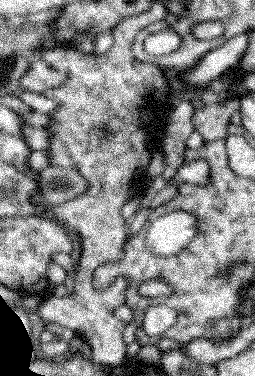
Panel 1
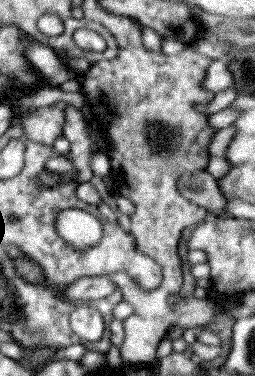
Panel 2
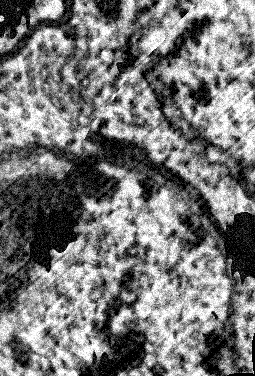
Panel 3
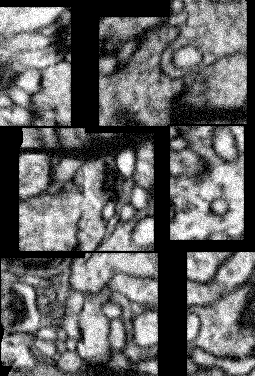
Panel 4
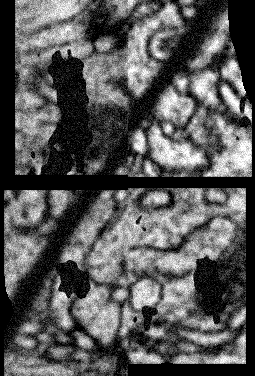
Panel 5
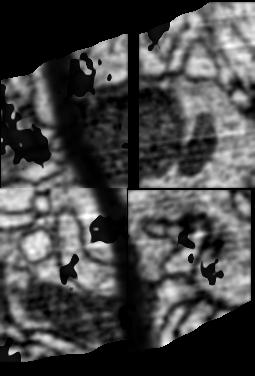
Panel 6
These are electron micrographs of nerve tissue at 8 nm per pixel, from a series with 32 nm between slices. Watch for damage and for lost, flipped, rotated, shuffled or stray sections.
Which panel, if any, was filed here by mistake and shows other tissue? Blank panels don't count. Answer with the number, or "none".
3

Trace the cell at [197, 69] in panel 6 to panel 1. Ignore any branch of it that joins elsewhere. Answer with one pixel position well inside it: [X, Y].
[39, 80]

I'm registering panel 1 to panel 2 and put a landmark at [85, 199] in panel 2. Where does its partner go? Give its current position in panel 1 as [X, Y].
[168, 202]

